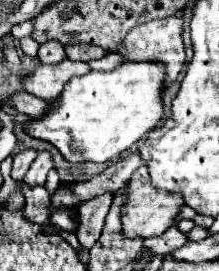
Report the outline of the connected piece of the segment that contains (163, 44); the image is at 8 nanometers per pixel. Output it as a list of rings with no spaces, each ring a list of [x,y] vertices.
[[[169,17],[169,19],[153,19],[149,23],[133,27],[125,41],[121,41],[121,49],[117,53],[127,61],[161,61],[165,65],[165,87],[169,87],[185,65],[185,51],[183,51],[183,19]]]

